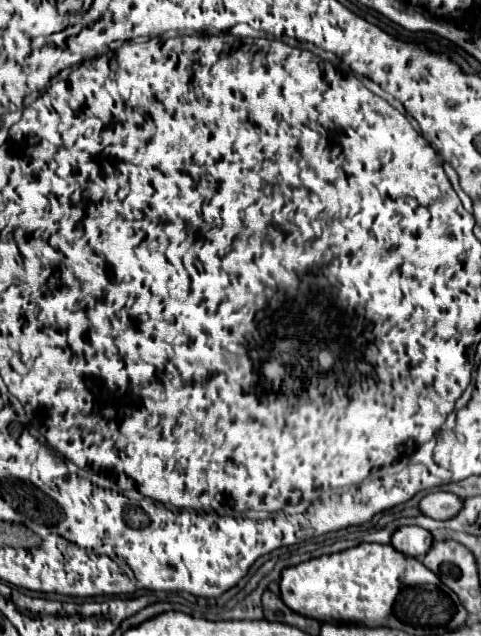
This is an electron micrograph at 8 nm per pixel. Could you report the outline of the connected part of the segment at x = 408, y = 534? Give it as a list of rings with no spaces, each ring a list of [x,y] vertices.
[[[402,526],[392,534],[390,544],[398,552],[416,558],[416,556],[422,556],[430,550],[430,546],[434,544],[434,538],[428,530],[424,530],[420,526]]]

